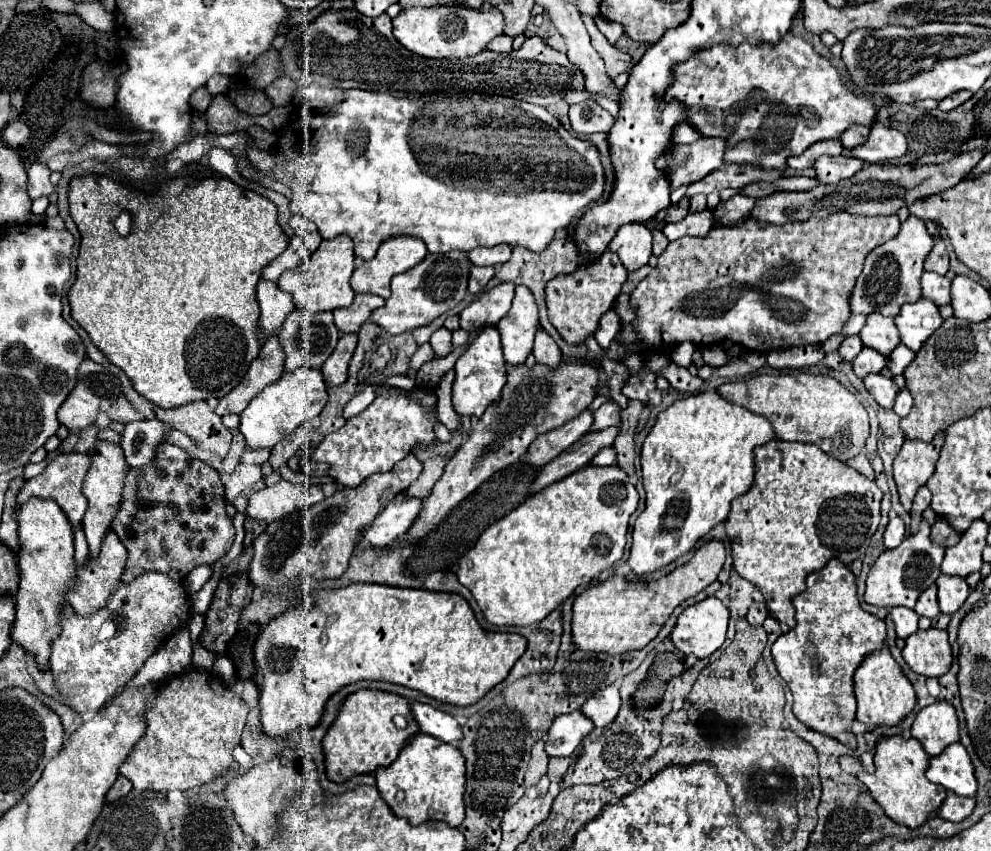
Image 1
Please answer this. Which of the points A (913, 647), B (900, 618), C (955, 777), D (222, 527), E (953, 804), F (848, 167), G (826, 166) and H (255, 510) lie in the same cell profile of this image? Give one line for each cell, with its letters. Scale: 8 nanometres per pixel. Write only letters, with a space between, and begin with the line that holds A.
A
B
C
D
E
F G
H

